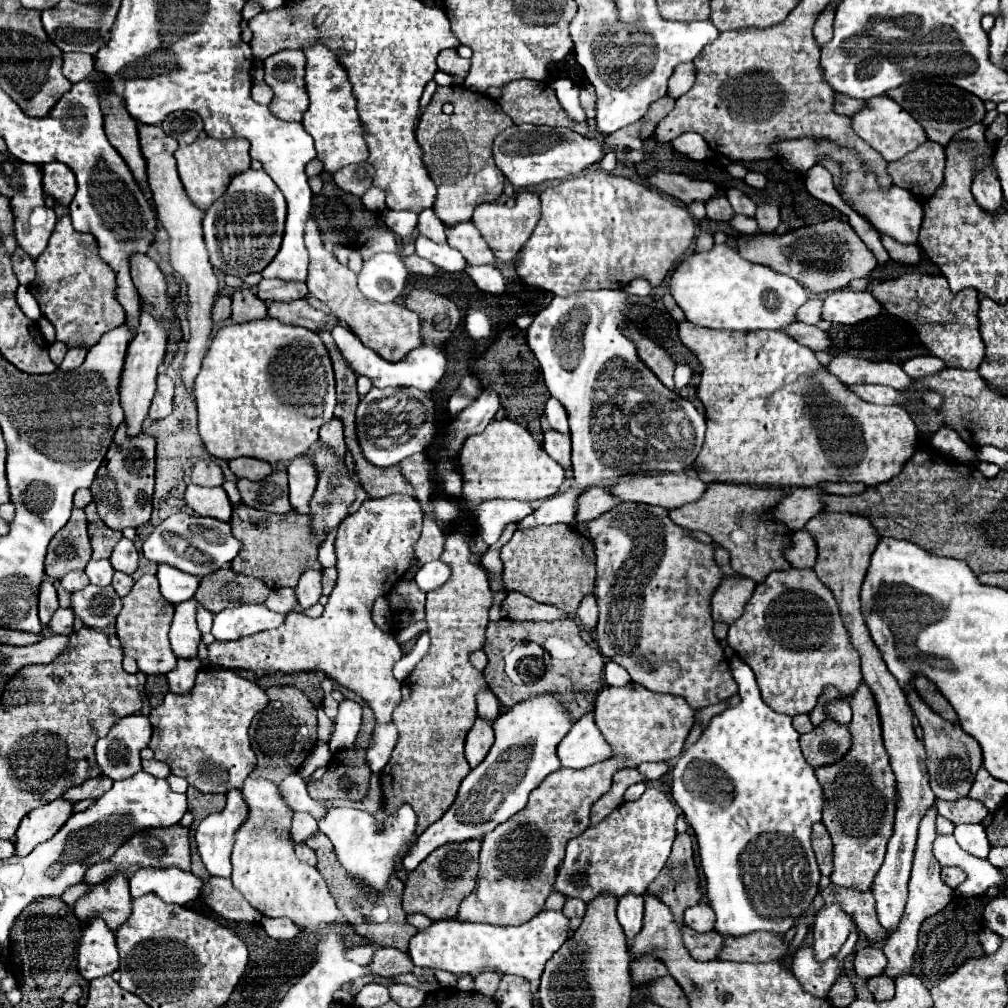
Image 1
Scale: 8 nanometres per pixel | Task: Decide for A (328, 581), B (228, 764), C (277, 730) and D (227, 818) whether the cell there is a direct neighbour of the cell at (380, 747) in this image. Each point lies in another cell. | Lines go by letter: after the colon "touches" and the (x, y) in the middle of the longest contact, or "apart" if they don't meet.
A: apart
B: apart
C: apart
D: apart

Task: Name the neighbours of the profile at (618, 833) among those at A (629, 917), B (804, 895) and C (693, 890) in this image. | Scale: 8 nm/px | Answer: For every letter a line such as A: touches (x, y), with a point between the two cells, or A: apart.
A: touches (631, 893)
B: touches (674, 803)
C: touches (664, 865)

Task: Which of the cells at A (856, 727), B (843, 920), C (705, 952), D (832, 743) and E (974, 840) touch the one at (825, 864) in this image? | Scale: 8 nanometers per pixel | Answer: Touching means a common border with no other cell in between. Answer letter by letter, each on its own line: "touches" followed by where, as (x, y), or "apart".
A: touches (832, 845)
B: apart
C: apart
D: apart
E: apart

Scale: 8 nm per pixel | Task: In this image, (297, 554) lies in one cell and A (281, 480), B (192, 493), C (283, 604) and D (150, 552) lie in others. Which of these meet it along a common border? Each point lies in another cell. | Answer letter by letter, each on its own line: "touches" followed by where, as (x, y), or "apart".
A: touches (266, 511)
B: touches (231, 513)
C: touches (284, 587)
D: touches (238, 538)

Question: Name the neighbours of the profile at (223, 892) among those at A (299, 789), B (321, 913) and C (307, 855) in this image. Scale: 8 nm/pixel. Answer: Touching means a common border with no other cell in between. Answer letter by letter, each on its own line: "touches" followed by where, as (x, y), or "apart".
A: apart
B: touches (245, 897)
C: apart

